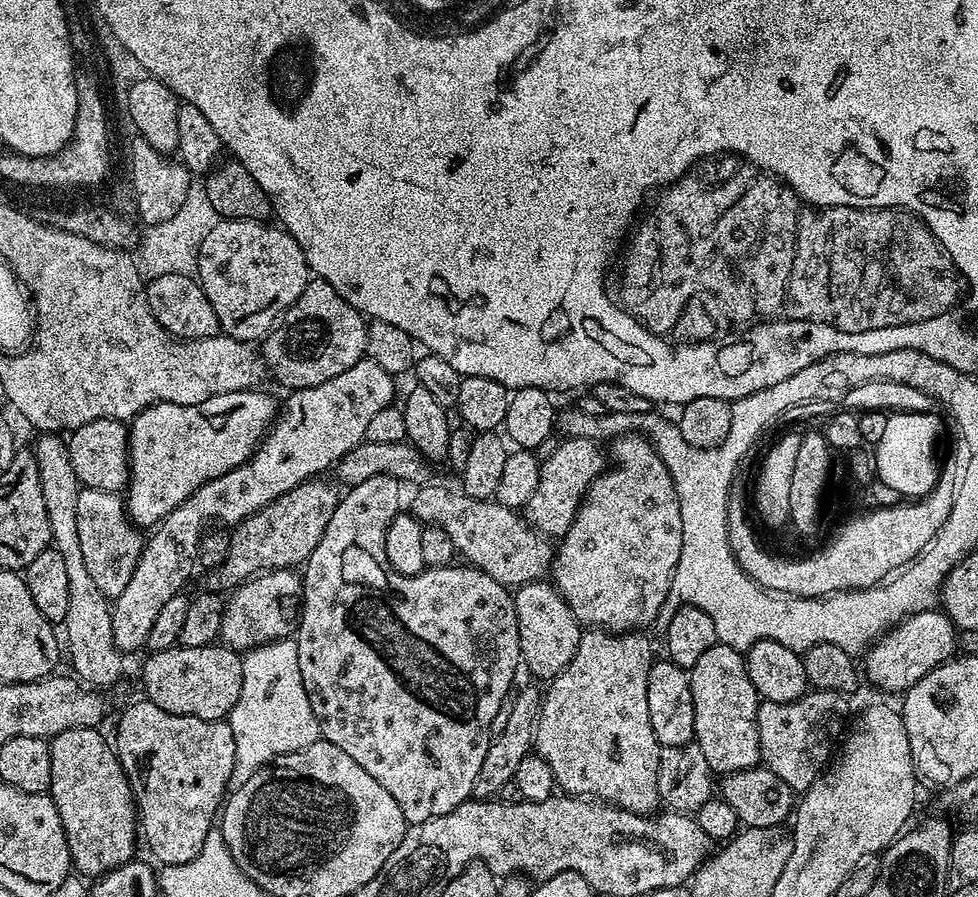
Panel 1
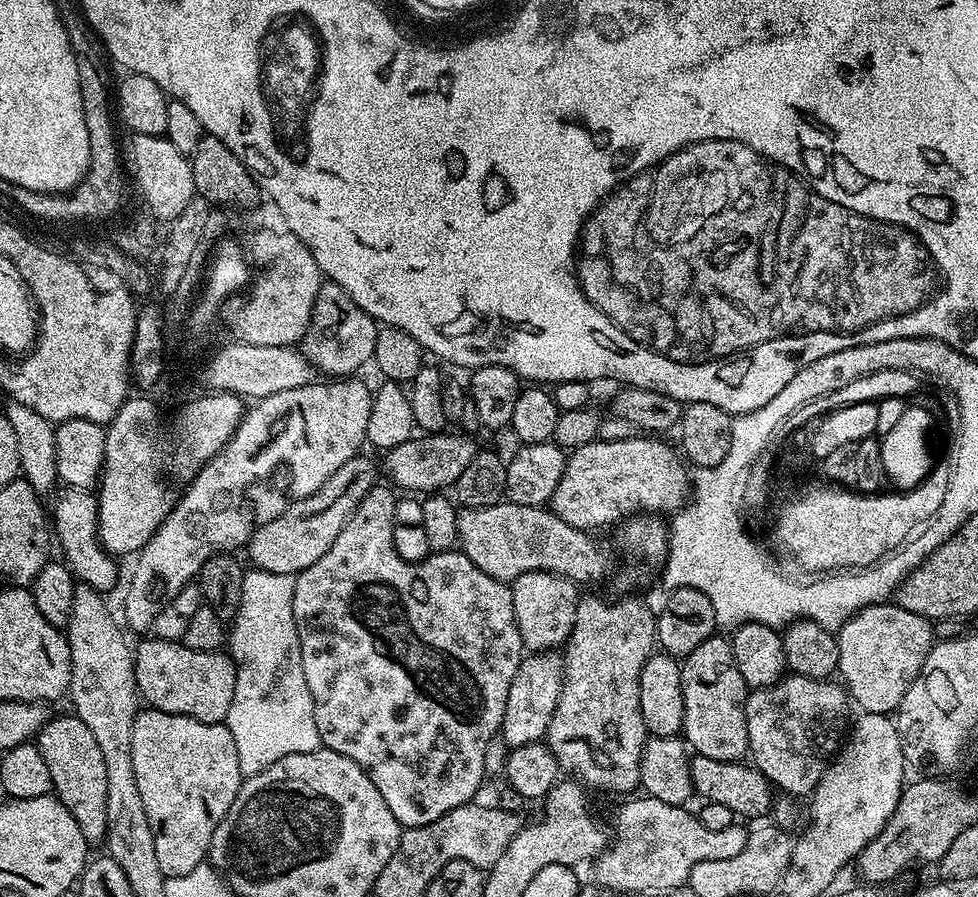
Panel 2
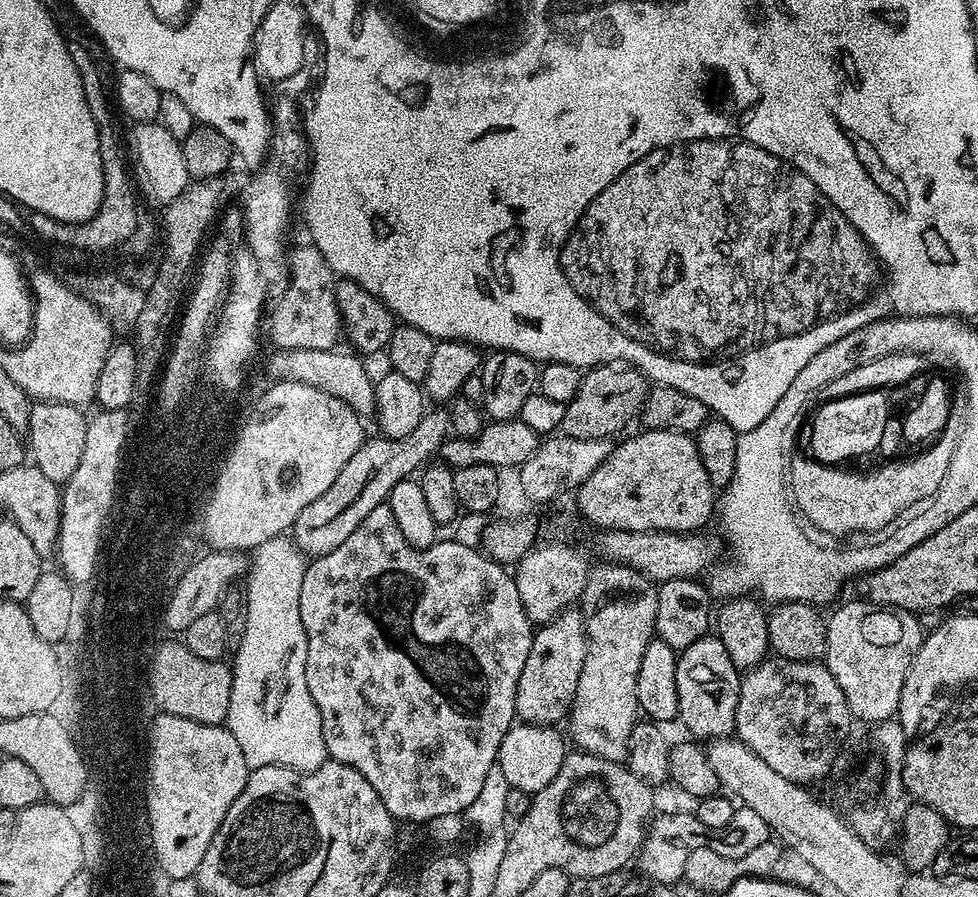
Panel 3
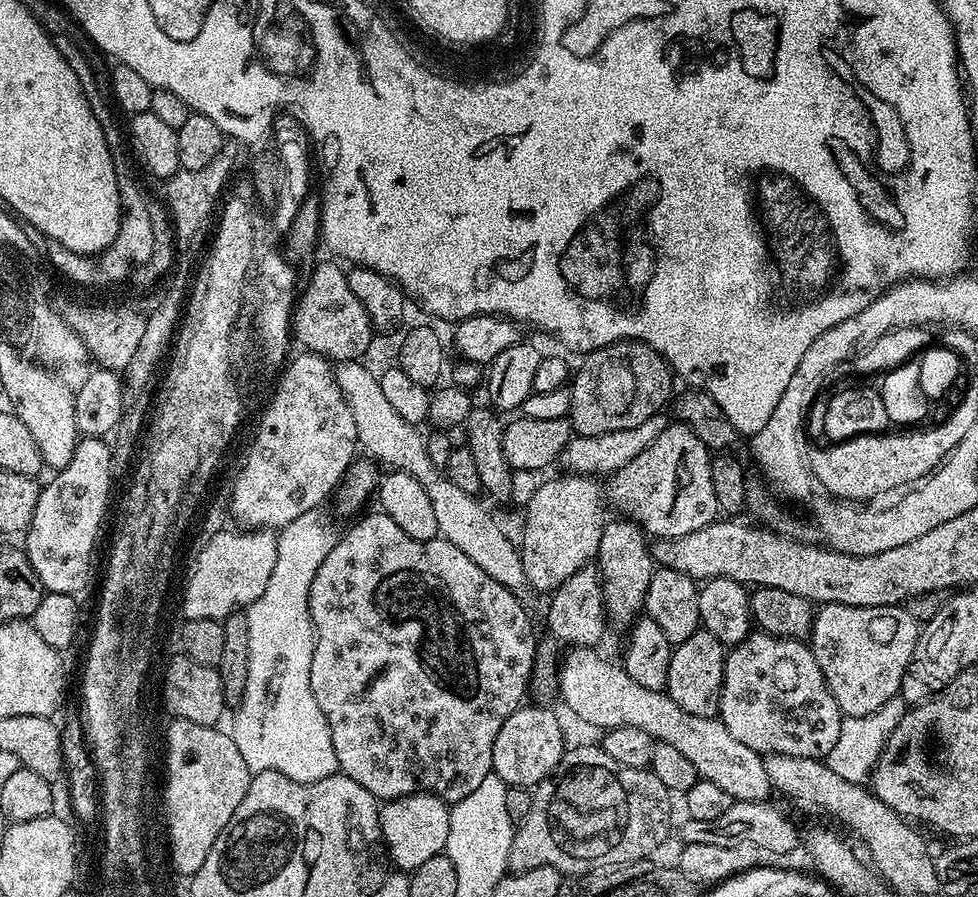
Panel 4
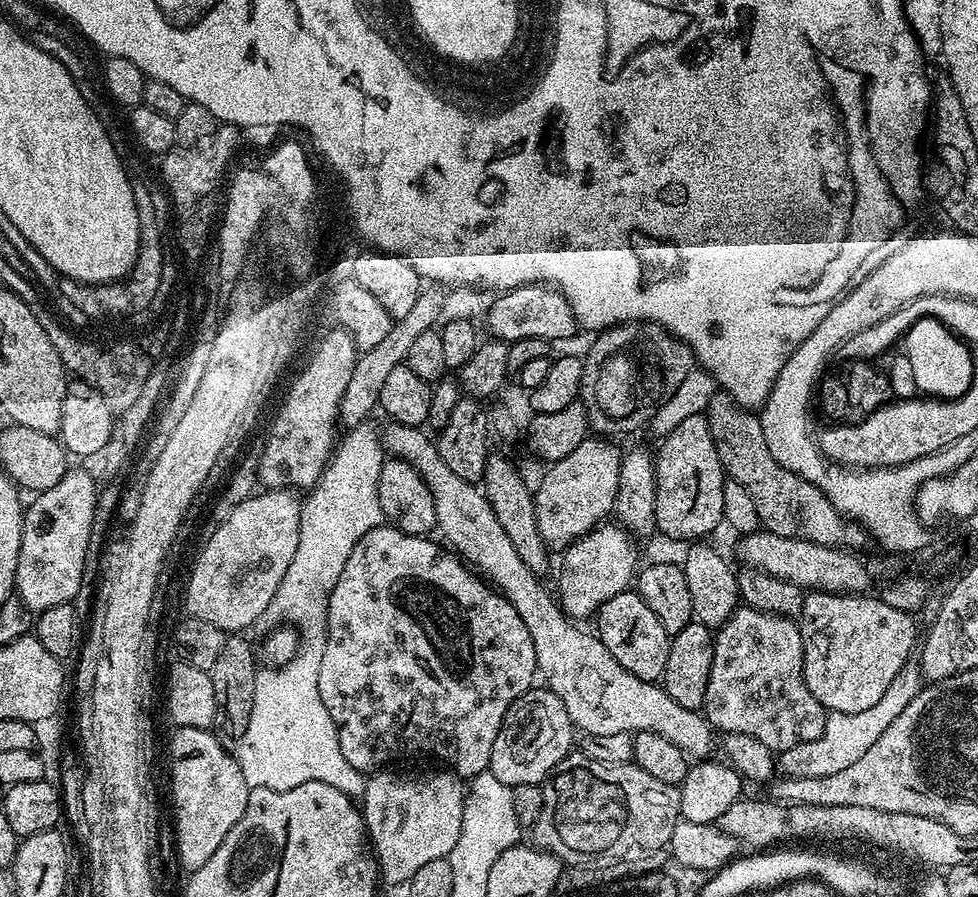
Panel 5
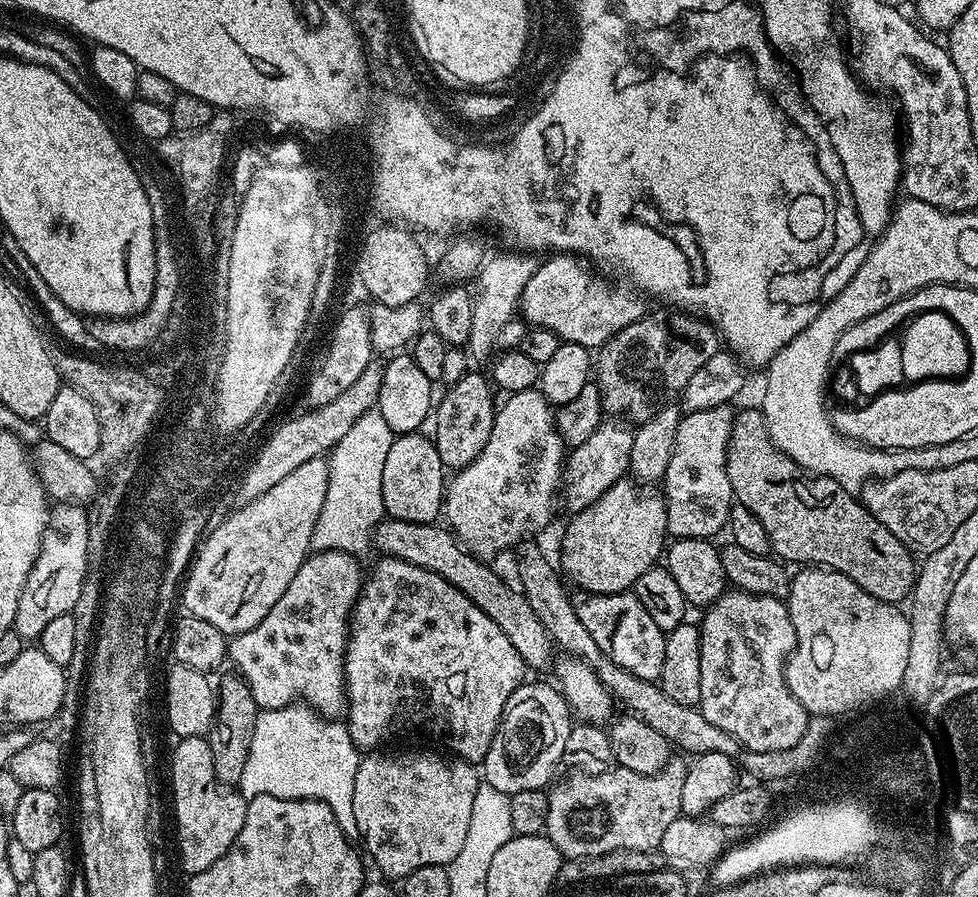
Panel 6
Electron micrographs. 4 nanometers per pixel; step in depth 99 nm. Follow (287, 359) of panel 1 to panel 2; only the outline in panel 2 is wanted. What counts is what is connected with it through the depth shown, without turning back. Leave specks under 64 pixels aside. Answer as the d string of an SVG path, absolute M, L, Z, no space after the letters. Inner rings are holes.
M331 282L321 283L318 298L314 302L312 318L308 329L302 337L302 351L312 364L313 369L325 372L328 378L348 378L364 363L369 363L374 354L374 342L378 331L377 321L366 314L350 298L342 286Z

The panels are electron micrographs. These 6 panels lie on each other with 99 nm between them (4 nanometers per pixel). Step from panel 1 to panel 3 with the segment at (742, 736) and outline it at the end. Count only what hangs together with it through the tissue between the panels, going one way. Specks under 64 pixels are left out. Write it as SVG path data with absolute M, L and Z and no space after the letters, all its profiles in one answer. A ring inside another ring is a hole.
M709 634L698 638L698 642L693 642L691 646L686 646L677 655L676 658L676 681L678 682L678 710L680 711L678 720L679 723L684 723L684 728L689 737L695 738L700 742L711 742L713 740L723 740L731 737L736 731L736 707L738 706L738 694L740 693L740 681L742 679L741 673L730 662L730 654L726 654L726 646L722 646L719 636L715 634Z

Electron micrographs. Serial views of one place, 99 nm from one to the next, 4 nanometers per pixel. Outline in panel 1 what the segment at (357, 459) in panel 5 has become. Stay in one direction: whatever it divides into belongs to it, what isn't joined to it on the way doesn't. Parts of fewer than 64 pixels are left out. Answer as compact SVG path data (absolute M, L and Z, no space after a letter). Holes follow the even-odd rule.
M295 639L276 640L273 644L264 644L250 652L243 653L242 694L232 707L226 719L234 734L234 770L230 774L229 789L241 788L257 770L269 764L278 756L296 752L299 748L310 746L321 739L320 722L306 698L306 686L302 686L302 670L298 670L298 650Z

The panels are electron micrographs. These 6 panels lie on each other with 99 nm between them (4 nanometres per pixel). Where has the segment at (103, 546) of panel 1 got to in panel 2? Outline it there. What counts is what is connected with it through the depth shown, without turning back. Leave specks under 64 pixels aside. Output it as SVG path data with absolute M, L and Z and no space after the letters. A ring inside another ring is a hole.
M68 488L57 498L56 505L50 508L50 524L54 529L55 539L56 536L60 539L60 548L64 551L62 560L67 564L68 571L87 587L95 588L101 594L108 594L116 584L117 561L104 551L98 539L97 503L97 497L91 491L83 488Z

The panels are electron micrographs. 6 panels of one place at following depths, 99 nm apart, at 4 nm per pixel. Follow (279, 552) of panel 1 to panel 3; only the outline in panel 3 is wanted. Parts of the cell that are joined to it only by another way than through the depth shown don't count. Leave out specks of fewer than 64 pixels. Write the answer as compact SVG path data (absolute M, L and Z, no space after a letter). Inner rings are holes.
M436 406L425 411L422 422L418 422L418 426L406 434L406 438L389 440L380 434L377 440L365 439L354 458L342 466L342 474L334 478L330 490L326 490L322 498L314 498L314 502L310 502L310 506L306 506L306 510L302 510L302 514L298 514L292 523L290 536L297 548L308 558L325 556L330 554L330 550L338 550L338 546L342 546L342 542L346 542L346 538L350 538L358 526L362 526L362 518L366 518L366 514L370 514L375 506L387 501L390 490L394 490L398 481L419 473L437 455L451 432L449 413L443 407Z

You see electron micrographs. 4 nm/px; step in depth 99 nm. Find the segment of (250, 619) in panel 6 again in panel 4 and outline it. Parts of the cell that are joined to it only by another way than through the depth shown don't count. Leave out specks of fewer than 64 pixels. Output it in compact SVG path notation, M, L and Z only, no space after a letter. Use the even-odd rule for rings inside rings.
M272 530L220 531L196 554L195 563L184 584L187 603L182 607L184 620L210 618L223 622L232 612L247 609L258 599L278 558L277 533Z

